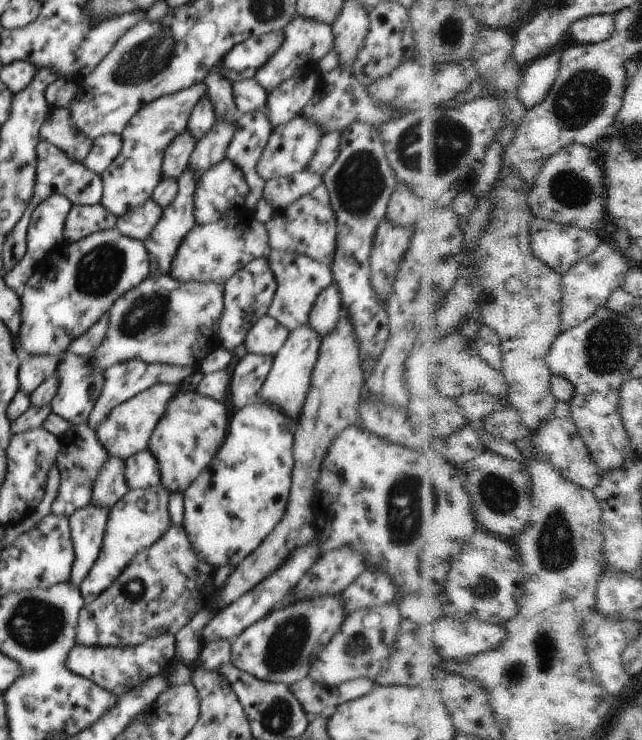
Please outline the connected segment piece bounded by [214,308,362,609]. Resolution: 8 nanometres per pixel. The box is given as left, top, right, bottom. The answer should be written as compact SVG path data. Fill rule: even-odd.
M344 308L341 312L340 322L338 326L321 340L322 348L319 348L318 362L314 366L314 372L312 372L312 378L310 383L310 390L308 390L308 398L304 402L304 408L302 408L302 414L300 414L300 420L298 420L298 430L295 430L296 436L294 436L294 460L296 460L296 466L294 466L294 476L292 476L292 486L290 488L290 496L288 496L288 508L282 516L282 520L278 522L278 526L270 532L268 536L262 541L262 544L258 545L247 557L233 569L232 574L228 576L228 580L224 582L222 586L222 594L220 590L216 592L216 600L214 600L214 606L216 608L224 608L229 604L232 604L235 600L238 600L241 596L244 596L247 592L250 592L252 588L256 588L262 580L266 580L268 576L272 576L274 572L278 572L278 568L282 564L286 564L286 560L292 556L292 552L300 546L308 546L310 540L316 537L314 532L314 516L316 509L316 487L318 479L320 478L320 471L322 470L322 458L326 456L326 450L328 450L328 444L332 442L332 438L344 430L346 426L354 424L358 420L358 396L360 396L360 388L362 388L362 370L360 370L360 344L358 344L358 338L356 338L356 332L354 332L354 326L352 326L352 320L350 316L344 312Z

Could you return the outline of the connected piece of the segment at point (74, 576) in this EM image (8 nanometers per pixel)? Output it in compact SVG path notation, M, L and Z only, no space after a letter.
M88 504L84 508L78 508L72 516L69 516L75 554L69 581L76 588L80 588L84 578L88 576L90 569L98 560L108 514L110 514L108 508L98 508L94 504Z

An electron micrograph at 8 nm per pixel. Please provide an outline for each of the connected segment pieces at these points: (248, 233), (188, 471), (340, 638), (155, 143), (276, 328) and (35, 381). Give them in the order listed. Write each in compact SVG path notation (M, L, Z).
M235 213L215 223L194 225L186 234L172 260L170 276L180 282L212 282L224 284L255 258L270 254L268 232L264 223L246 213Z
M180 385L178 394L174 394L166 404L166 412L156 425L147 448L154 458L158 456L162 484L172 492L186 490L222 446L226 438L226 428L228 410L224 404L197 392L182 390Z
M394 602L352 612L325 648L318 652L316 660L309 666L308 677L330 687L354 680L354 676L374 678L374 672L378 672L390 656L390 644L394 646L399 636L400 630L396 630L396 626L400 626L400 612Z
M204 82L190 86L188 90L161 96L145 104L122 131L122 148L116 160L101 174L103 194L100 204L116 218L124 216L130 209L142 206L151 198L152 192L162 179L162 160L169 144L186 129L188 119L198 104L208 94Z
M268 314L262 316L260 320L248 331L244 348L247 352L254 354L264 354L264 356L276 356L276 352L282 348L282 344L288 338L289 330L286 330L277 320Z
M62 352L58 358L54 356L36 356L26 354L19 366L19 385L24 394L34 392L42 382L48 380L58 368L58 362L64 358L66 352Z

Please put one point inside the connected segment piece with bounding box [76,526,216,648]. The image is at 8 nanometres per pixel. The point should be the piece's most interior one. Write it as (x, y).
(165, 585)

